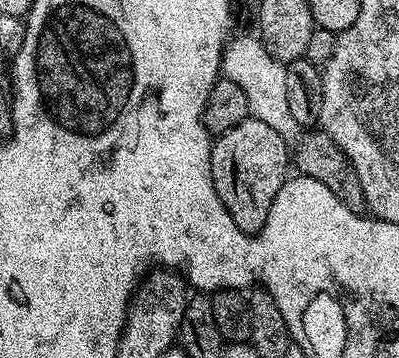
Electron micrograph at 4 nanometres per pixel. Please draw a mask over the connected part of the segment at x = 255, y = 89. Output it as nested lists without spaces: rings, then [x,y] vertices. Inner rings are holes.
[[[255,34],[235,36],[225,47],[221,56],[221,74],[223,78],[234,81],[248,101],[249,116],[266,123],[284,142],[297,142],[302,135],[302,129],[290,114],[290,105],[286,96],[285,64],[277,61],[269,53],[265,45]]]

